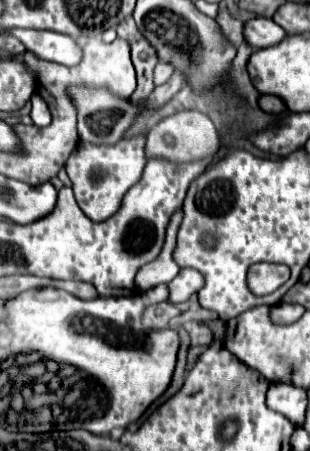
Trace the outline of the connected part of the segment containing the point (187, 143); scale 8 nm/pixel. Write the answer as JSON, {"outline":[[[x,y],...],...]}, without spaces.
{"outline":[[[182,110],[176,112],[164,120],[160,120],[150,132],[148,132],[148,158],[154,156],[164,156],[172,162],[186,162],[186,160],[196,160],[196,158],[204,158],[210,152],[214,152],[214,148],[218,148],[218,136],[216,136],[216,126],[212,124],[212,120],[196,110]]]}

